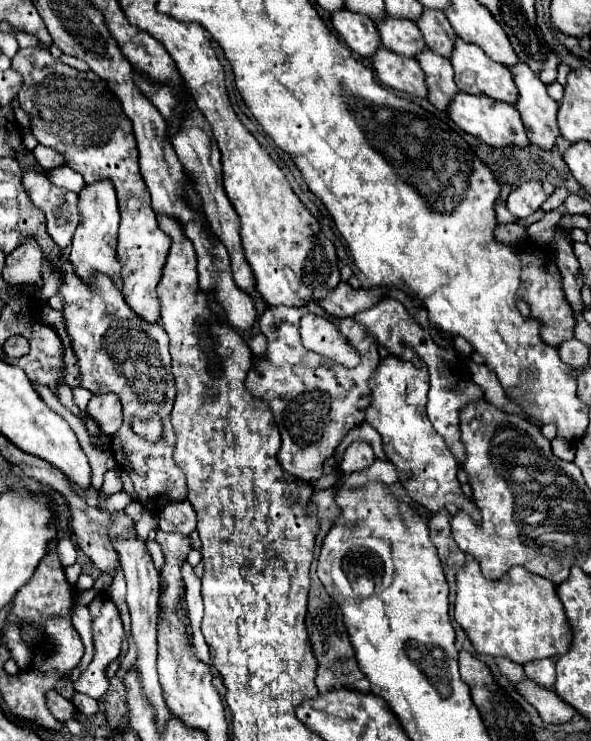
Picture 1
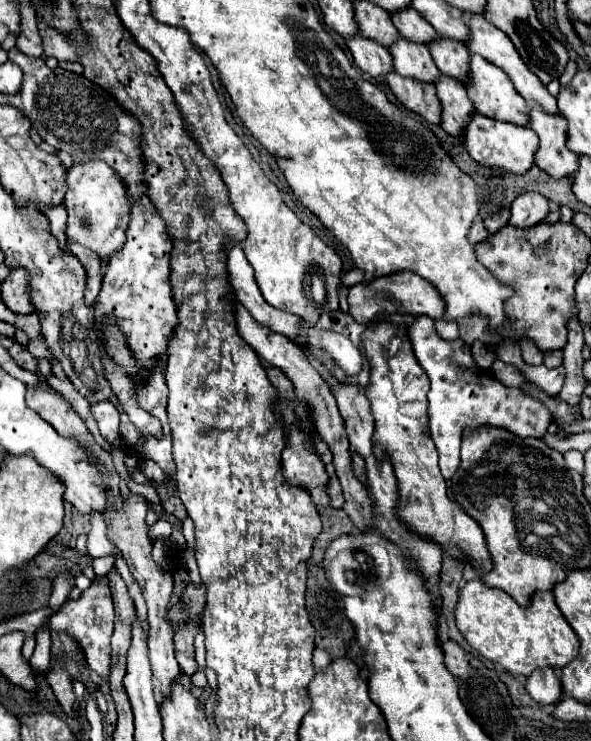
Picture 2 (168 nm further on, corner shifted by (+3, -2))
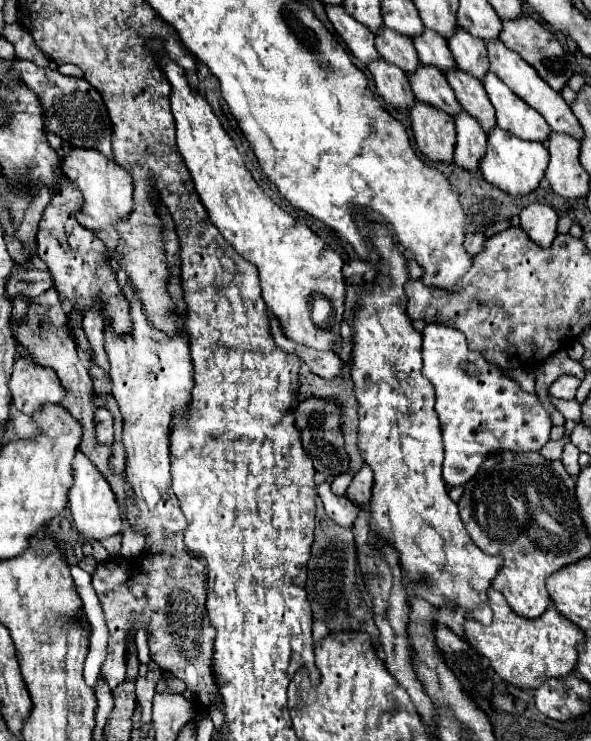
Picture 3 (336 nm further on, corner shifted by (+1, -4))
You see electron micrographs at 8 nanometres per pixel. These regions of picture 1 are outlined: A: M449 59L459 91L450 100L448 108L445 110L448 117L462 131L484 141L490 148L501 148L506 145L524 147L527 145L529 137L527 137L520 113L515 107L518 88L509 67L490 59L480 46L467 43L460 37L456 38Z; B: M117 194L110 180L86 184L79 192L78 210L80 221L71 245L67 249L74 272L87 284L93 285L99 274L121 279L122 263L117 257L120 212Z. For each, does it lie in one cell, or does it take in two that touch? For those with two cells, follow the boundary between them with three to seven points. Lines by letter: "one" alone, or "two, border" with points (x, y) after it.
A: two, border (459, 90), (472, 94), (485, 94), (495, 100), (503, 100), (514, 104)
B: one

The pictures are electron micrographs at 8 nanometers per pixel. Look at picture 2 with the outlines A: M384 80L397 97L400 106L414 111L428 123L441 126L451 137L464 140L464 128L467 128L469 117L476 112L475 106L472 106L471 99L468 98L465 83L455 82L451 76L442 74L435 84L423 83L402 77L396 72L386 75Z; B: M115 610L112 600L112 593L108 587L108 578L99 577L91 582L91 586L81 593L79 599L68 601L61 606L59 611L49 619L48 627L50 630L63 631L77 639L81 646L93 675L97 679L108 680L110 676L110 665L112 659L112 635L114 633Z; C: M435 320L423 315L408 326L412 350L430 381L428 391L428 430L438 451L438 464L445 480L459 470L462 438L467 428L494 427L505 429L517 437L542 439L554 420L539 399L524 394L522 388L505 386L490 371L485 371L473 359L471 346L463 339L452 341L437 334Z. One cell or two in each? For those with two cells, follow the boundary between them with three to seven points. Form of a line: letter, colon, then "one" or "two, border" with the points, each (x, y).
A: two, border (435, 84), (435, 93), (439, 99), (440, 125)
B: one
C: one

